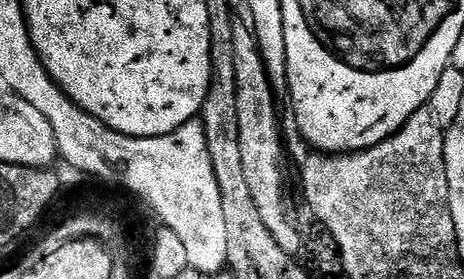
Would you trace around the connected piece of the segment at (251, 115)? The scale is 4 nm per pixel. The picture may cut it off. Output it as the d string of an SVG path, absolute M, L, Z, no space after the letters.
M236 19L233 20L233 27L234 80L238 82L238 147L242 151L242 172L266 228L278 245L294 257L303 250L303 232L296 227L286 203L284 151L280 147L280 121L276 118L277 94L268 82L268 72L249 22Z

